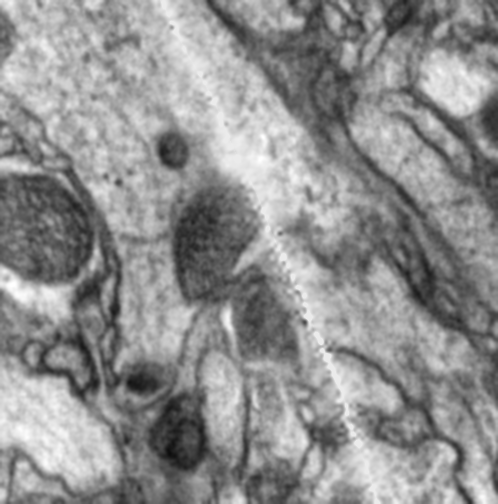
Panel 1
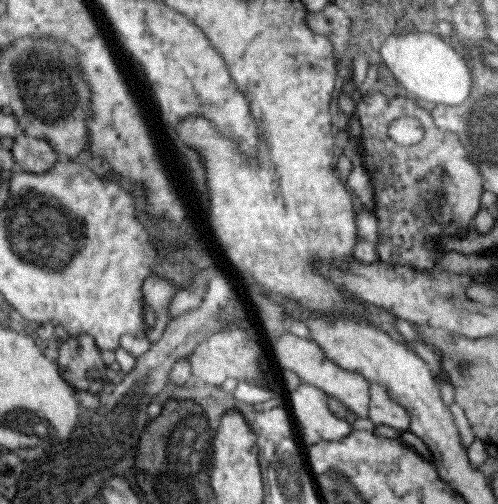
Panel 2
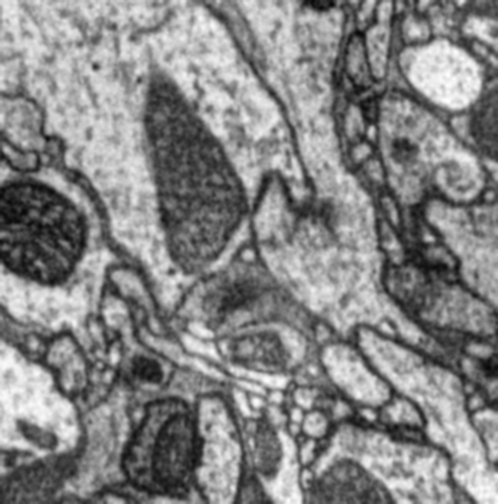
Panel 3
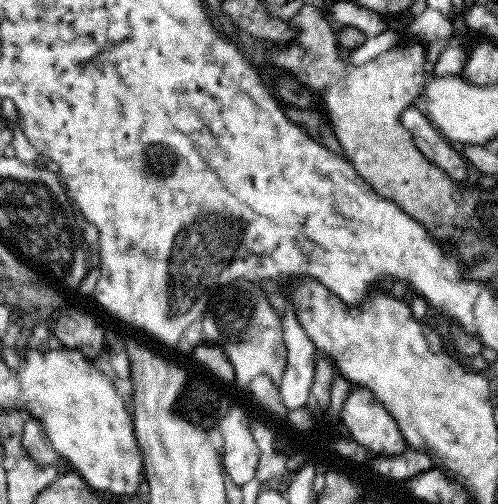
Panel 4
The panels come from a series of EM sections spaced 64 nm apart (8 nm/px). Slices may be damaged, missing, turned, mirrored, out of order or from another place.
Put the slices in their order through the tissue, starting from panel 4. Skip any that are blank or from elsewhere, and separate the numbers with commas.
4, 1, 3, 2

